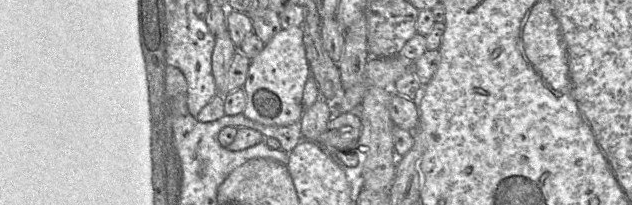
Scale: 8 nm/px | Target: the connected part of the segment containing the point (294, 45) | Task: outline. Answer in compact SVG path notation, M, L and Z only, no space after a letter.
M302 26L282 29L256 57L251 59L243 86L246 93L244 115L263 125L287 126L299 123L305 109L302 104L306 81L311 75L306 57Z

